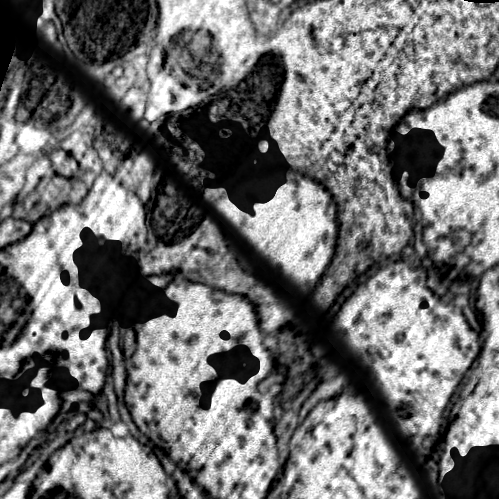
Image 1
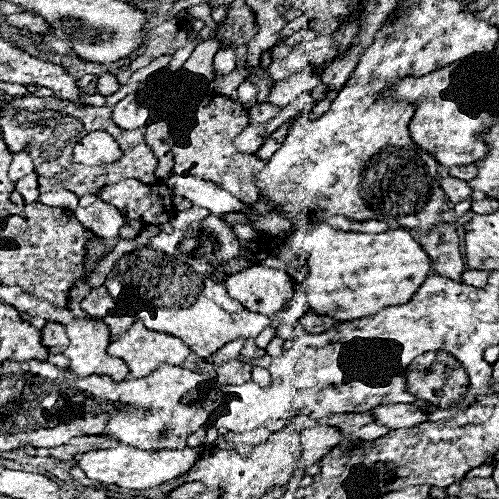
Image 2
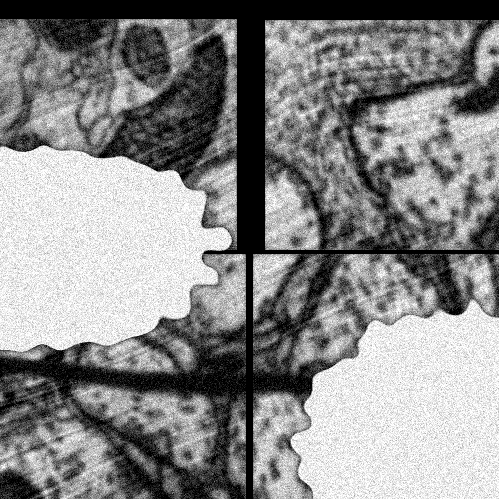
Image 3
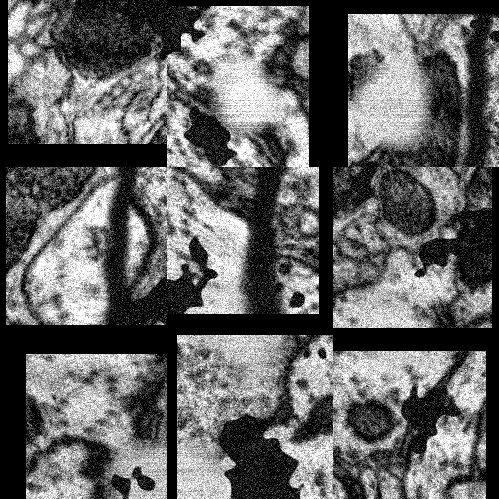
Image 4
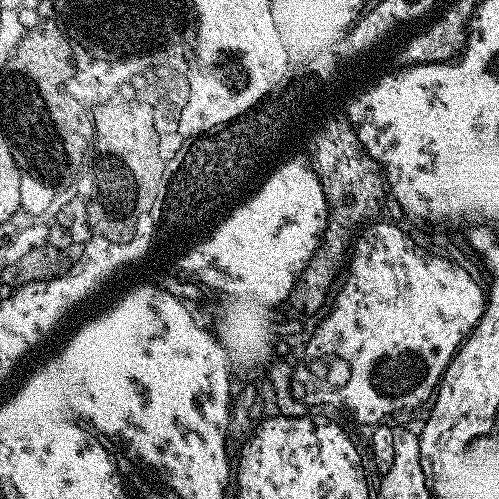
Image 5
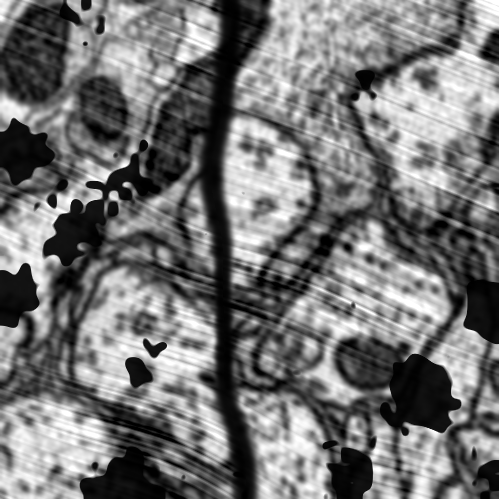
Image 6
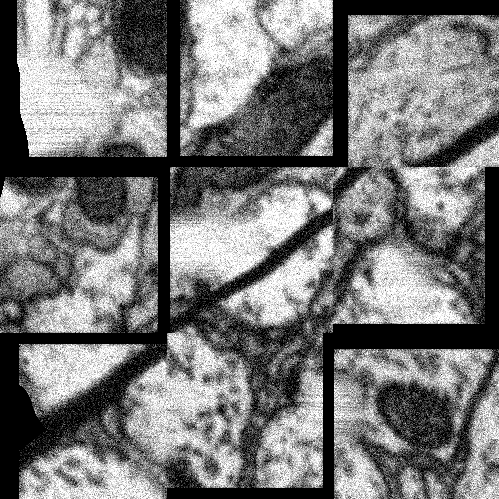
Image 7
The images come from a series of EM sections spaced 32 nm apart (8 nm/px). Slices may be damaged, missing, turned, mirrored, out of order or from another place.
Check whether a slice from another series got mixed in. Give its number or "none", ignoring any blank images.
2

